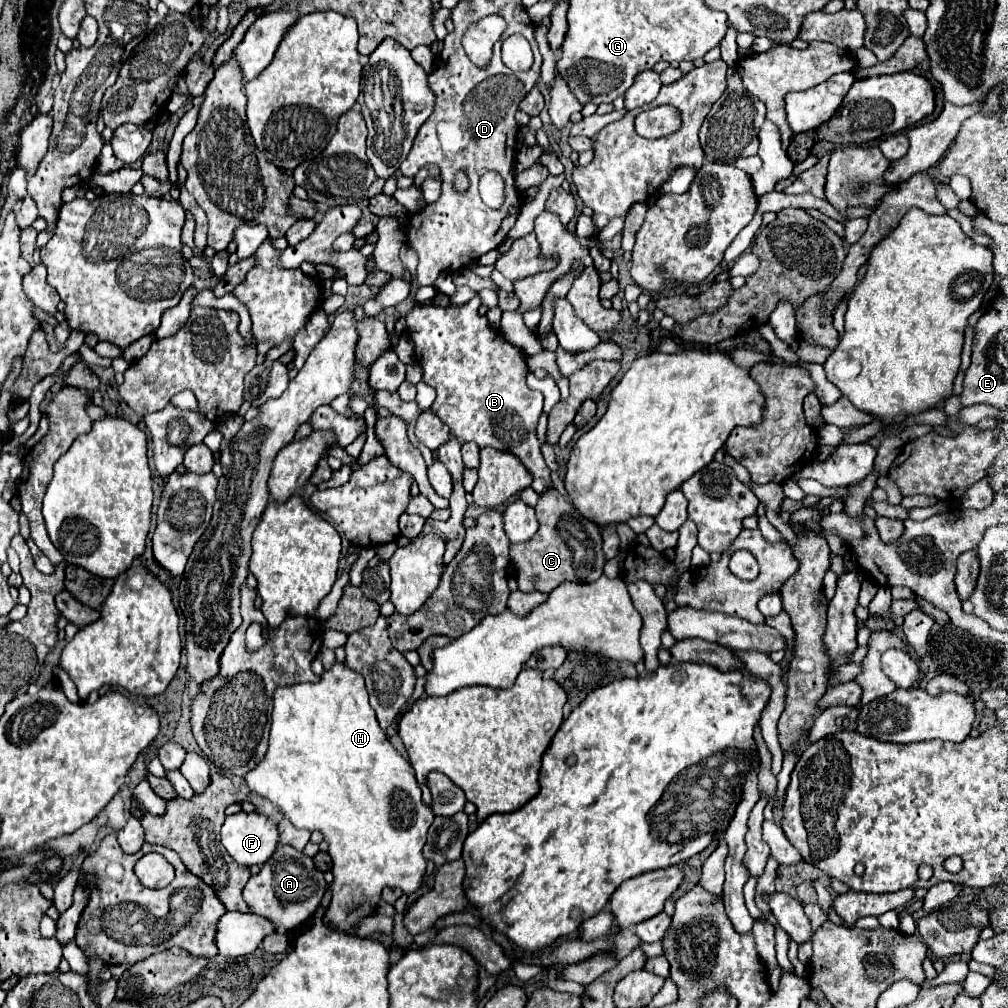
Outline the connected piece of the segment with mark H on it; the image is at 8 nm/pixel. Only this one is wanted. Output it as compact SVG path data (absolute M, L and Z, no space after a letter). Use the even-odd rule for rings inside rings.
M334 662L318 682L284 686L274 692L268 752L244 780L250 790L276 804L296 828L320 830L330 844L334 882L324 926L336 932L356 934L356 926L376 912L384 886L400 888L406 894L418 890L426 870L422 846L434 814L422 802L422 792L410 762L392 746L380 728L376 712L368 704L364 678L348 670L346 662Z

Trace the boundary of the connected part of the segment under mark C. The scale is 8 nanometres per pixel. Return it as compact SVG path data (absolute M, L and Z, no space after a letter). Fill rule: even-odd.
M556 488L540 494L536 504L536 518L540 528L534 538L530 542L510 546L510 560L516 568L518 590L548 594L564 580L594 582L602 576L606 558L602 552L600 528L584 518Z

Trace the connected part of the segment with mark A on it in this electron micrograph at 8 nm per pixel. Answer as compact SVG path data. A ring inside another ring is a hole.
M278 844L272 858L266 864L262 864L260 874L248 880L244 888L244 902L248 904L250 912L268 918L276 930L292 930L316 912L324 896L324 888L324 874L316 870L312 858L306 858L292 846Z

